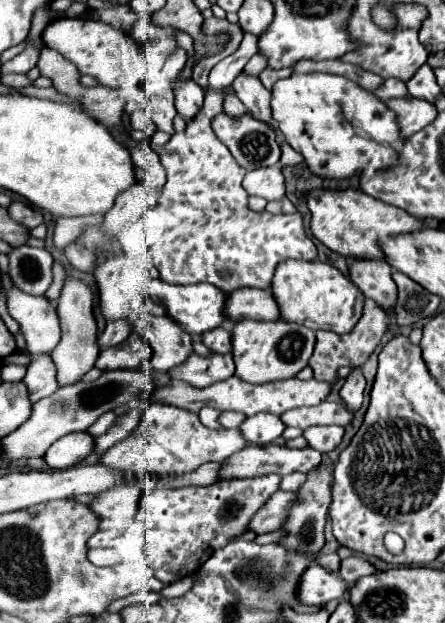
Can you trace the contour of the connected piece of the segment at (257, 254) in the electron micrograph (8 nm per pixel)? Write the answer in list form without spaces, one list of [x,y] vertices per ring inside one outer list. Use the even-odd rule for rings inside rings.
[[[244,33],[244,41],[242,41],[242,45],[240,45],[240,49],[236,51],[236,53],[232,53],[230,57],[226,57],[226,59],[222,59],[212,71],[210,71],[210,91],[206,93],[206,99],[204,99],[204,109],[200,111],[200,117],[196,117],[196,121],[188,121],[188,125],[186,125],[186,131],[184,133],[174,133],[172,137],[170,137],[170,141],[166,143],[166,145],[162,145],[162,147],[158,147],[158,145],[154,145],[152,149],[158,153],[158,157],[160,157],[160,163],[164,165],[164,169],[166,169],[166,173],[168,173],[168,183],[164,185],[164,189],[162,189],[157,205],[155,207],[148,207],[144,213],[142,213],[142,217],[136,221],[136,223],[132,223],[132,225],[128,225],[120,236],[126,236],[127,238],[132,238],[133,242],[137,242],[127,248],[124,248],[124,255],[132,255],[132,257],[136,257],[136,259],[140,259],[144,265],[148,265],[148,275],[150,275],[150,281],[148,281],[148,289],[150,294],[150,289],[154,287],[154,283],[156,281],[166,281],[166,283],[174,283],[174,285],[188,285],[188,283],[202,283],[202,281],[208,281],[208,283],[212,283],[212,285],[216,285],[224,295],[228,295],[228,293],[232,293],[234,289],[240,289],[240,287],[258,287],[258,289],[268,289],[270,287],[270,281],[272,281],[272,275],[274,275],[274,269],[276,269],[276,265],[280,263],[280,261],[286,261],[286,259],[304,259],[304,261],[314,261],[316,259],[316,247],[314,247],[314,243],[312,243],[312,239],[306,235],[306,229],[304,229],[304,223],[302,223],[302,215],[300,213],[294,213],[294,215],[272,215],[272,213],[268,213],[268,211],[260,211],[260,213],[256,213],[256,211],[250,211],[248,209],[248,205],[246,205],[246,201],[248,201],[248,193],[242,189],[242,179],[244,179],[244,169],[240,167],[240,165],[236,165],[236,161],[234,161],[234,157],[230,155],[230,151],[226,149],[226,145],[222,143],[222,141],[218,141],[218,137],[214,135],[214,131],[210,129],[210,121],[212,121],[212,117],[214,115],[218,115],[220,111],[222,111],[222,97],[220,97],[220,89],[222,87],[228,87],[228,85],[232,85],[232,81],[236,79],[236,75],[238,73],[242,73],[242,69],[244,69],[244,65],[250,61],[250,57],[252,55],[256,55],[258,53],[258,37],[256,35],[252,35],[252,33]],[[153,271],[159,271],[158,278],[153,278]]]

